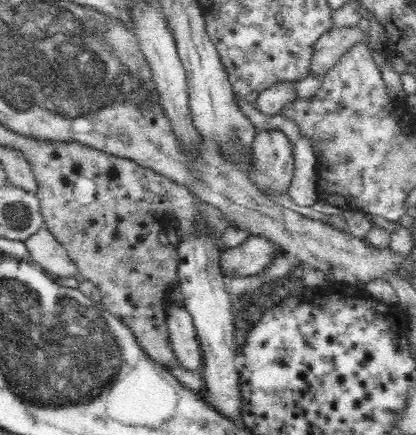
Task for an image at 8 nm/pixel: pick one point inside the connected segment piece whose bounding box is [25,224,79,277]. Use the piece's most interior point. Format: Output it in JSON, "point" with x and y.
{"point":[45,250]}

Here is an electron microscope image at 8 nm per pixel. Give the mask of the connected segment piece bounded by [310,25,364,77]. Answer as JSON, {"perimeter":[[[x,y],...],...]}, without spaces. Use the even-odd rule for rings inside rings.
{"perimeter":[[[360,26],[332,27],[316,41],[315,49],[312,50],[310,73],[324,77],[358,42],[364,42]]]}

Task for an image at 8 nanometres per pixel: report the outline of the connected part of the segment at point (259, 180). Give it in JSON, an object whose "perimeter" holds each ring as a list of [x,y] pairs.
{"perimeter":[[[258,130],[250,149],[254,158],[250,179],[254,185],[260,190],[288,192],[294,178],[294,149],[290,137],[282,130]]]}

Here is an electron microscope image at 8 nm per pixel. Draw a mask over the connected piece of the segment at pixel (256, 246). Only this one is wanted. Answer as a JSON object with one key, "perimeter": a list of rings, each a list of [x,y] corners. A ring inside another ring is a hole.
{"perimeter":[[[249,235],[239,246],[220,251],[222,270],[232,277],[258,274],[272,258],[274,246],[267,238]]]}

